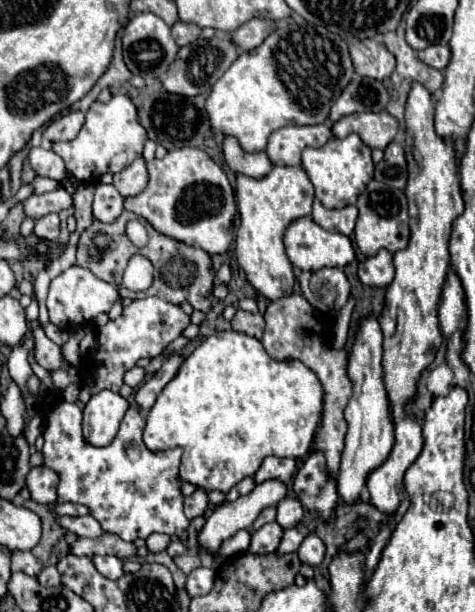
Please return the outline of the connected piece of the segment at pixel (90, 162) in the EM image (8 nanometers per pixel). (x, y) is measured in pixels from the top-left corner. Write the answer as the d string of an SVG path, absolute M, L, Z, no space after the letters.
M124 93L112 95L110 101L94 101L86 113L86 123L78 137L66 143L54 143L52 151L64 159L66 173L80 185L98 185L104 173L118 173L134 159L142 157L142 147L148 141L146 129L138 121L138 109Z

